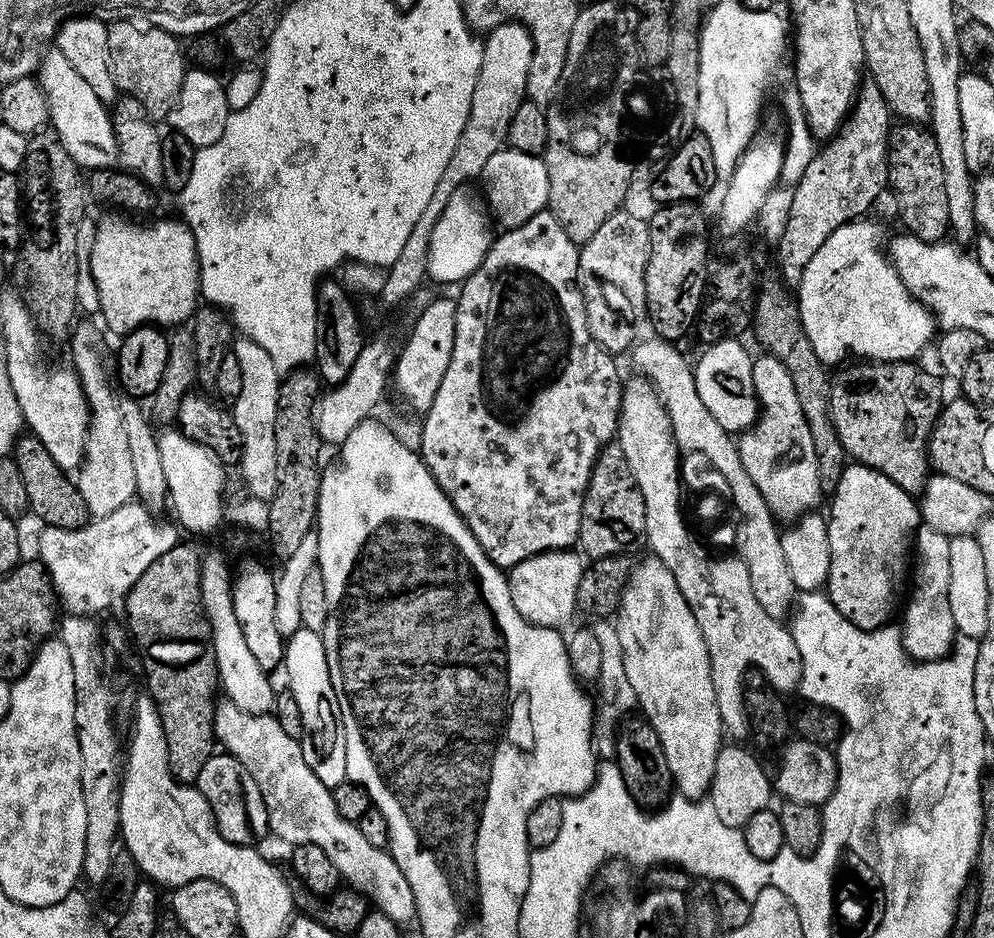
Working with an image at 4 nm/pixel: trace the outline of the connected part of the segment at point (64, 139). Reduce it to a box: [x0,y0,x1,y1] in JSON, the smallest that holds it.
[36,49,119,170]

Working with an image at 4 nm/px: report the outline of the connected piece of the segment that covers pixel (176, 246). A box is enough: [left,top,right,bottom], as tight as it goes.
[88,215,201,334]

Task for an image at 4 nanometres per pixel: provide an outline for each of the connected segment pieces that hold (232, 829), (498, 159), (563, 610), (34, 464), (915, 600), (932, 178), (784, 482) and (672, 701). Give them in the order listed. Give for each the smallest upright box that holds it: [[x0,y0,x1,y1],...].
[[195,754,269,846],[478,147,549,229],[508,549,585,630],[14,435,90,530],[900,526,958,662],[888,122,949,244],[739,355,822,522],[614,558,722,800]]

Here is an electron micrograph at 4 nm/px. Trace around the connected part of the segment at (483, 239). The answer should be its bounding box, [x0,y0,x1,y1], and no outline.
[428,190,494,285]

